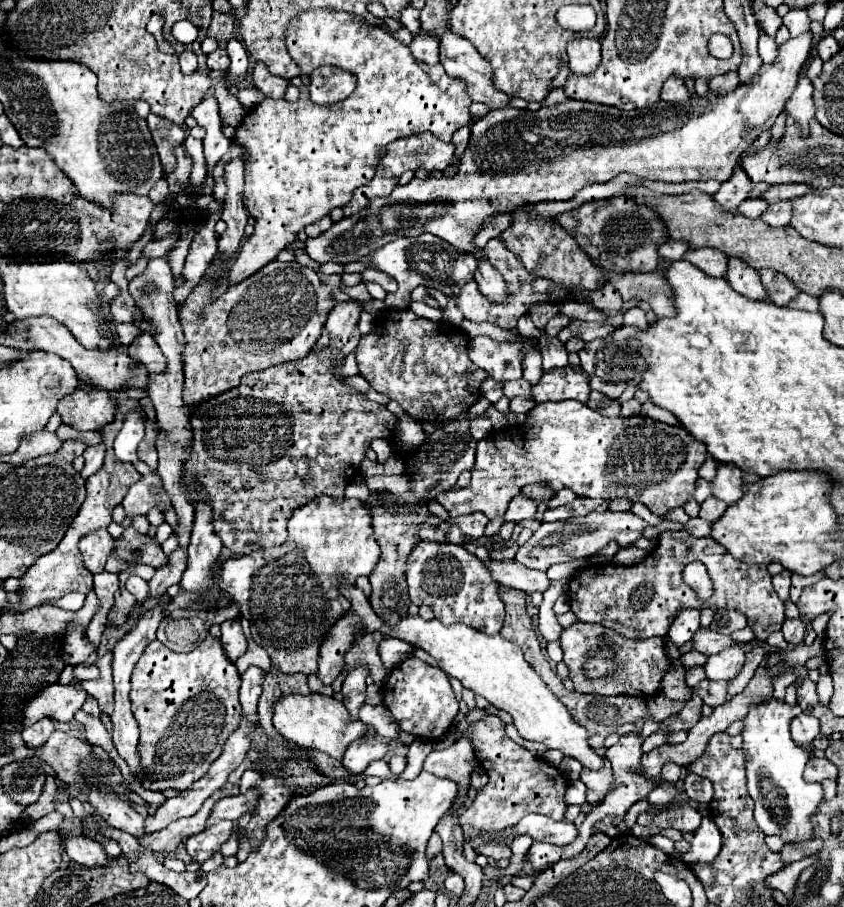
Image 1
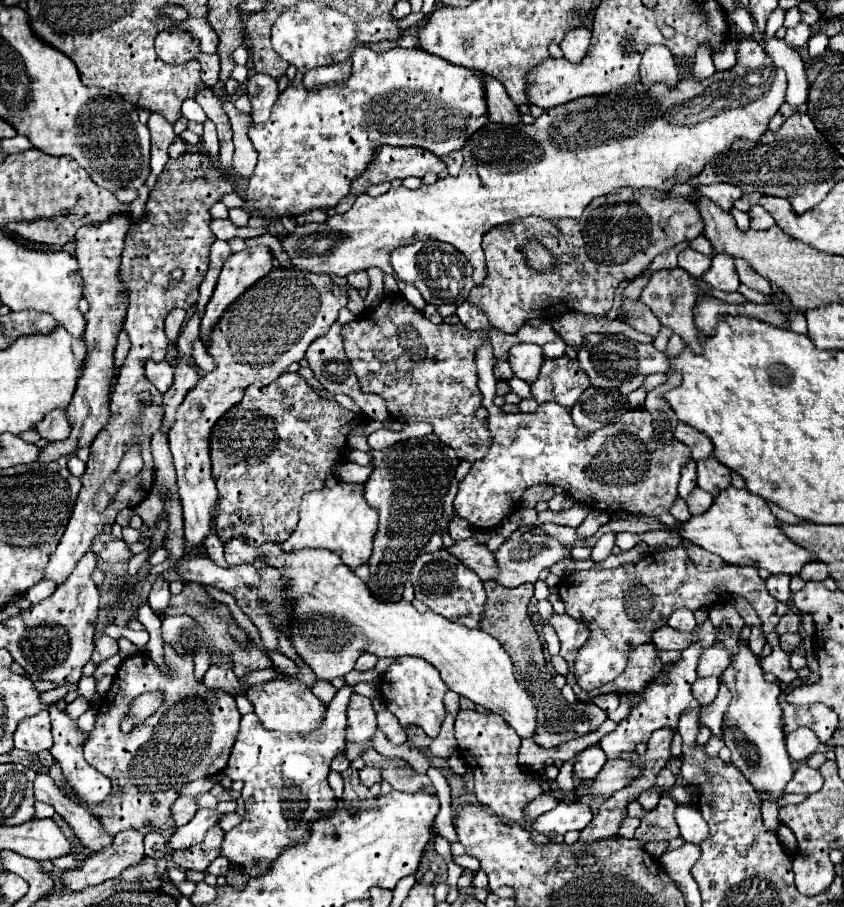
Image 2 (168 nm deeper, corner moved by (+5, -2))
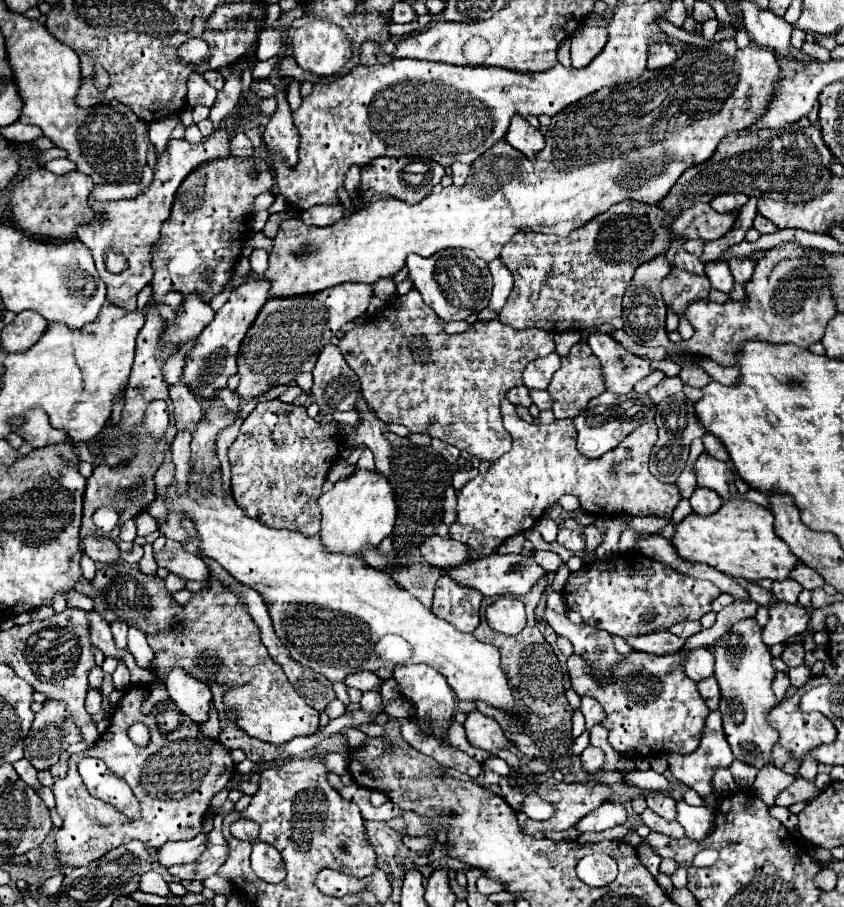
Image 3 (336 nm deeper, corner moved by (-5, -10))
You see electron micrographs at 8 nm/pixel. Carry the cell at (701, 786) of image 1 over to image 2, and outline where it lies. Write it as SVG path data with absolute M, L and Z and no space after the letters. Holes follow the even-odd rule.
M681 785L671 787L667 793L669 793L677 803L691 803L691 793L689 793L685 787L681 787Z

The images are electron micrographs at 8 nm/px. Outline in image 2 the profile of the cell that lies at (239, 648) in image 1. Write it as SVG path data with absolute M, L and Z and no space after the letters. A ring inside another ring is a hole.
M225 657L223 665L219 667L209 667L205 679L203 679L205 687L209 687L211 691L225 691L229 695L239 695L241 693L241 685L239 685L239 679L235 677L233 669L231 669L231 659Z

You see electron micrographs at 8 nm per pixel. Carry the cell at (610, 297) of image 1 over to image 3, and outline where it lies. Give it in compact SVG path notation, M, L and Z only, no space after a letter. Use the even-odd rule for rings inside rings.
M623 201L591 219L591 223L571 231L567 237L533 231L515 233L499 255L515 279L499 321L513 329L541 327L543 331L581 331L603 323L623 329L621 299L635 269L667 253L673 241L715 241L723 237L733 227L735 215L721 215L709 203L695 203L689 209L679 209L671 225L665 219L667 213L659 205L651 207L639 201Z

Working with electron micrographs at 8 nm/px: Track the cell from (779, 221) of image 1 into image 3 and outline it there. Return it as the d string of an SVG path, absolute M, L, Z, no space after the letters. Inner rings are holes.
M757 215L757 217L755 217L753 227L755 227L759 233L777 233L777 231L779 231L779 227L775 227L775 223L771 223L769 219L765 219L763 215Z

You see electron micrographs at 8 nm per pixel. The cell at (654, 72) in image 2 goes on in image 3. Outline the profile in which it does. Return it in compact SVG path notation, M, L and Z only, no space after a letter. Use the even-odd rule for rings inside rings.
M651 43L649 47L649 67L651 69L663 69L677 61L677 51L669 43Z

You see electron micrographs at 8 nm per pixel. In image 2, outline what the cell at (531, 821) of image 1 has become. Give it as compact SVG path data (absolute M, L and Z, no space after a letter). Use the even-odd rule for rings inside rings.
M559 803L555 809L543 813L535 823L533 829L547 837L565 835L567 831L581 831L593 819L593 811L585 803Z

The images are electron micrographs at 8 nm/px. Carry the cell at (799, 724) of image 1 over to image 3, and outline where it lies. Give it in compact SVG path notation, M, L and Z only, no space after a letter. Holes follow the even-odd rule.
M805 753L803 755L803 761L801 761L801 767L799 767L799 775L813 781L815 775L817 775L817 759L811 755L811 753Z

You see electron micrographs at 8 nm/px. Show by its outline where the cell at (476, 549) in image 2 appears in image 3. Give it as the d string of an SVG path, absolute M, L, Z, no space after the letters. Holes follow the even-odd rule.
M433 535L431 539L427 539L427 543L423 543L421 547L423 557L427 563L441 567L441 569L451 569L451 567L459 567L461 563L467 563L473 559L471 549L455 539L443 539L439 535Z

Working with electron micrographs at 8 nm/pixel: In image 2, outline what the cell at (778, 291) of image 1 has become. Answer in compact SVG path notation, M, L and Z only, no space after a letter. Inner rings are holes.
M735 259L735 267L737 267L737 275L739 275L741 283L745 283L747 287L757 289L765 295L771 295L771 291L773 291L771 283L765 277L761 277L745 259Z

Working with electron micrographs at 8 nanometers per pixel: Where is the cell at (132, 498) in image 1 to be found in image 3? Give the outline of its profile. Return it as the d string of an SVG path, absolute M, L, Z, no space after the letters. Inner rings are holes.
M127 519L127 521L121 525L119 539L121 539L121 541L133 541L135 537L137 537L137 531L135 531L135 521L133 521L133 519Z

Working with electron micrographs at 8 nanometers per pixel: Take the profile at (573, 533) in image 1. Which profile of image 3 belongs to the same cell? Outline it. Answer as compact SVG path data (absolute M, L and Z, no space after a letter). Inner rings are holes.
M491 553L489 557L483 557L483 559L477 559L477 561L471 561L471 563L465 563L465 565L459 565L455 569L447 569L457 583L463 583L463 585L469 585L469 587L475 587L477 591L481 591L483 595L513 595L513 597L523 597L527 595L533 585L547 575L547 571L537 565L537 561L533 559L533 555L499 555L499 553Z

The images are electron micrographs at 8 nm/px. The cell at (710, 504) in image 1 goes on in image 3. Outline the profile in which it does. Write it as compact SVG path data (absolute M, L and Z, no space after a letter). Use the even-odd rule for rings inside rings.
M697 487L689 501L691 501L691 507L693 507L693 511L695 511L697 515L711 515L711 513L715 513L715 511L721 507L721 503L723 503L723 499L719 499L719 495L715 495L715 491L703 489L703 487Z

